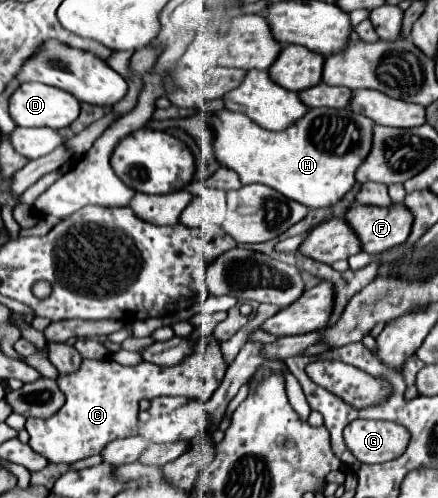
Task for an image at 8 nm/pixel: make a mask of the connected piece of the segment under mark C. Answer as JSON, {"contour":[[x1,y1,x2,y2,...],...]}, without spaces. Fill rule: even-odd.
{"contour":[[208,334,202,336,192,354,180,366,162,368,150,362,136,366,120,366,114,360,84,360,74,374,58,376,58,386,66,396,66,404,50,418,28,418,26,430,30,434,28,446,46,456,48,462,72,464,92,454,100,454,112,440,138,434,138,402,154,396,186,396,208,402,226,374,226,360,220,342]]}

